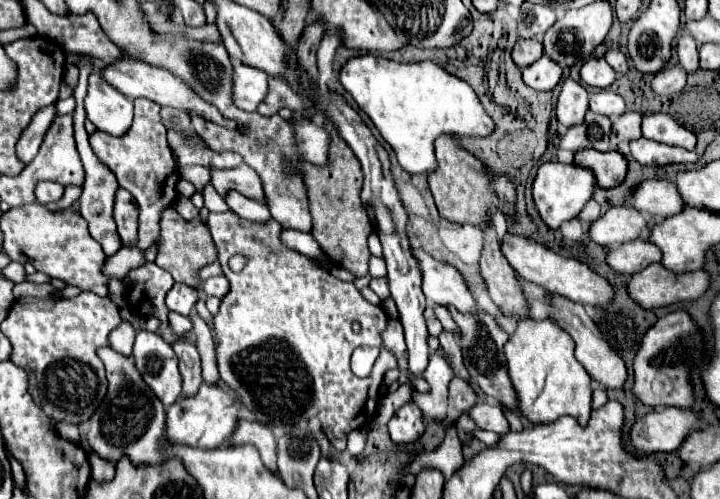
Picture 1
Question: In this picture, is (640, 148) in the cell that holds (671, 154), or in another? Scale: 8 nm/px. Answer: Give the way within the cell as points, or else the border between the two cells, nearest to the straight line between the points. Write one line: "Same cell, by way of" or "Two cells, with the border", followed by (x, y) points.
Same cell, by way of (655, 150)

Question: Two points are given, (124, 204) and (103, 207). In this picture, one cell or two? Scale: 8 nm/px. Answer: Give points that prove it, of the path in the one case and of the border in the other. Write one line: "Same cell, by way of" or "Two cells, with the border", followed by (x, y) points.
Two cells, with the border (120, 188), (119, 191), (117, 191), (118, 195), (115, 197), (113, 217), (115, 218), (115, 223), (119, 235), (121, 236), (123, 246)

